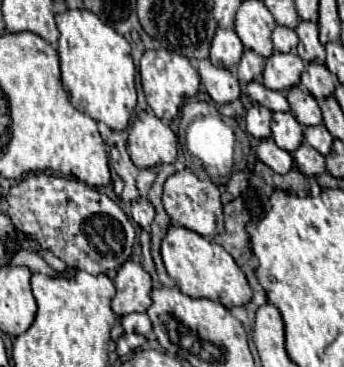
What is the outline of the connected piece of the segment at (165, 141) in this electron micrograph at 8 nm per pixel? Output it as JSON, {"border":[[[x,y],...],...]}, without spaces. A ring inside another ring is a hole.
{"border":[[[152,109],[138,111],[128,131],[128,149],[136,167],[156,167],[172,163],[178,153],[174,131],[160,121]]]}

